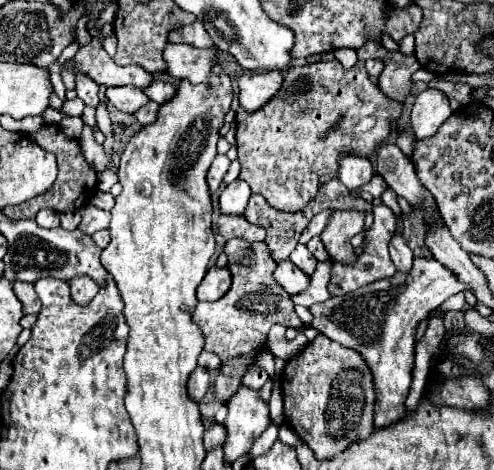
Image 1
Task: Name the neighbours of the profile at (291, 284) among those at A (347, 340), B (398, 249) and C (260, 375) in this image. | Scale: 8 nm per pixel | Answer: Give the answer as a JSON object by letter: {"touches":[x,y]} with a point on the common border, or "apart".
{"A":"apart","B":"apart","C":"apart"}

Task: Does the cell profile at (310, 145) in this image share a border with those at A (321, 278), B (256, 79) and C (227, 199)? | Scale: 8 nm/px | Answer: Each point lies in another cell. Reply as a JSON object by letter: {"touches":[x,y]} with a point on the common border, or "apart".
{"A":"apart","B":{"touches":[266,100]},"C":{"touches":[247,183]}}

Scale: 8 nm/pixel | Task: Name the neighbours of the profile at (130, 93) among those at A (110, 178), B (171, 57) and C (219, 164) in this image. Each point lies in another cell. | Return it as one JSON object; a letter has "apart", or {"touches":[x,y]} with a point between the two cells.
{"A":"apart","B":"apart","C":"apart"}

